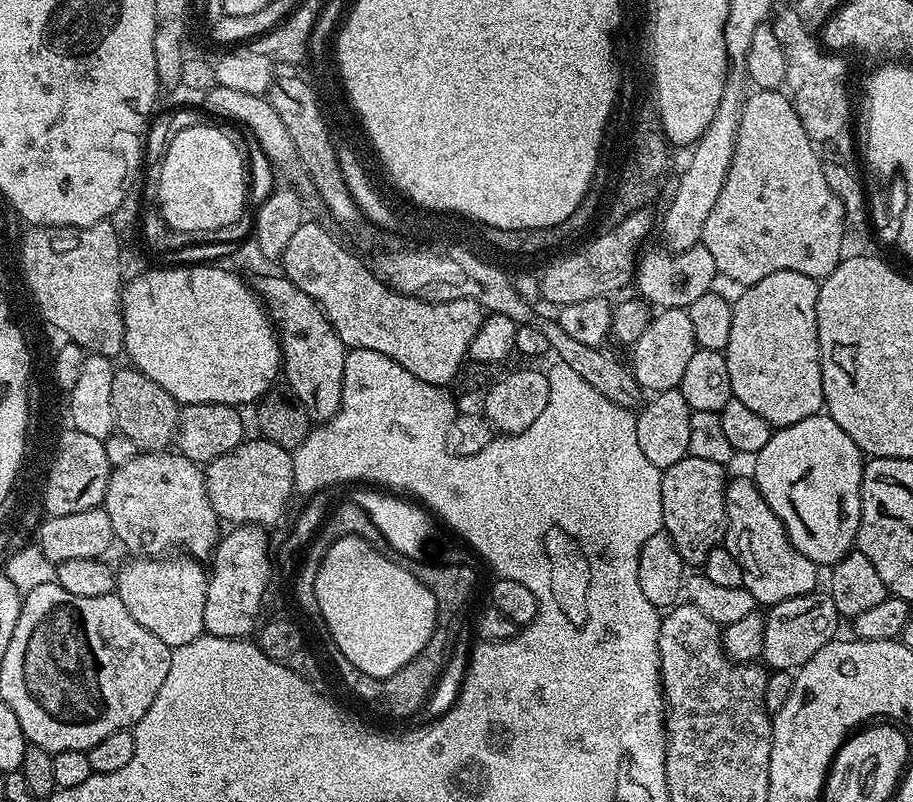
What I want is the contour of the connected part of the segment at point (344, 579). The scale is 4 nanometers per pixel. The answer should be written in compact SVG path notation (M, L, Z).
M343 536L330 546L330 550L326 550L314 582L314 594L328 628L328 636L336 643L335 651L358 666L362 674L370 674L382 681L406 666L430 642L437 625L432 591L418 582L403 563L396 561L395 564L393 560L391 555L379 553L374 545L360 536Z

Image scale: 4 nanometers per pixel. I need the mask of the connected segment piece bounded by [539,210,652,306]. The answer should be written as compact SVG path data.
M648 210L631 213L624 221L618 222L608 233L599 233L585 248L556 260L545 272L539 273L540 298L546 305L563 306L570 302L586 302L599 296L611 297L611 292L633 283L640 243L648 236L652 228L652 216Z

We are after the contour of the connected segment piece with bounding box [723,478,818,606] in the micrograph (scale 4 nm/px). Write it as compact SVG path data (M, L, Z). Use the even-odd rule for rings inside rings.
M755 479L728 480L726 514L728 528L724 532L723 547L728 548L738 561L738 566L742 566L743 587L750 590L757 605L771 606L786 602L786 598L798 598L817 591L818 565L799 552L794 542L790 542L784 523L778 514L774 514L774 510L770 510L766 498L762 498Z

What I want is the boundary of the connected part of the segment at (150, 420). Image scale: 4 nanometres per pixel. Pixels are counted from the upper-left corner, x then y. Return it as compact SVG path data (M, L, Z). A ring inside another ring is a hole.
M116 368L110 402L114 402L114 418L119 435L130 438L140 452L162 452L177 439L181 405L158 382L154 382L137 368Z

